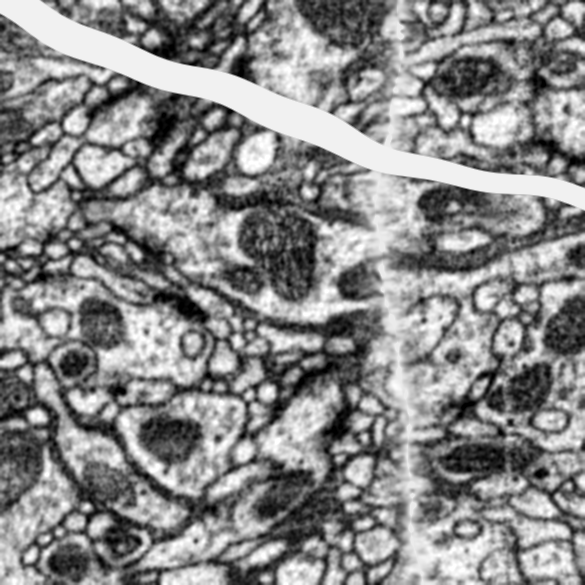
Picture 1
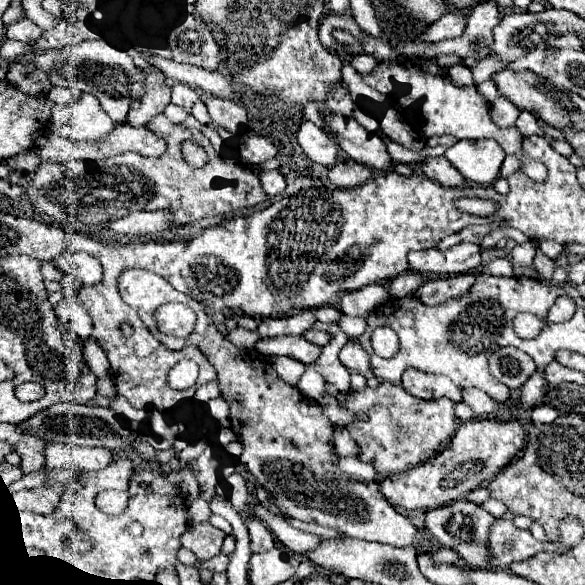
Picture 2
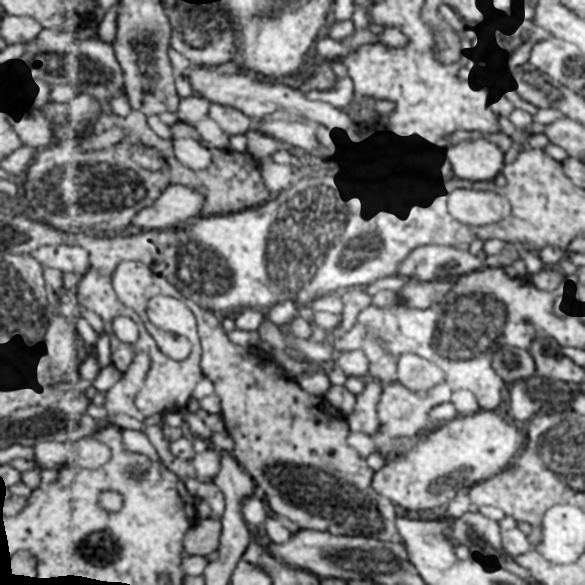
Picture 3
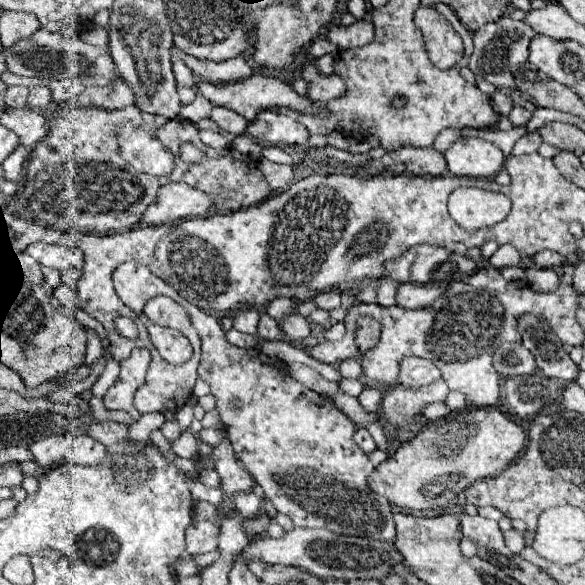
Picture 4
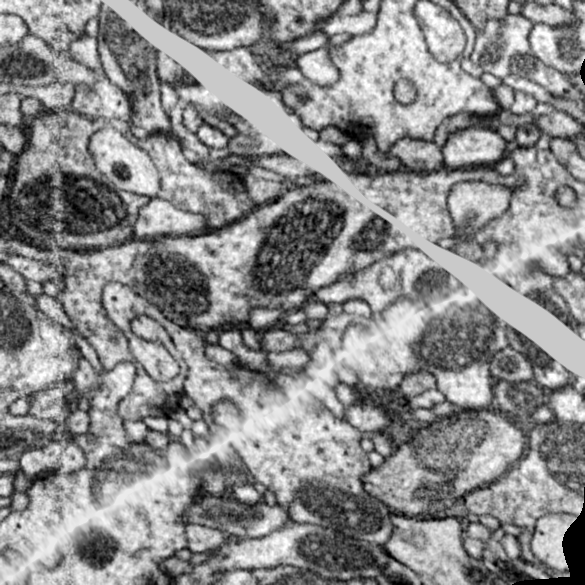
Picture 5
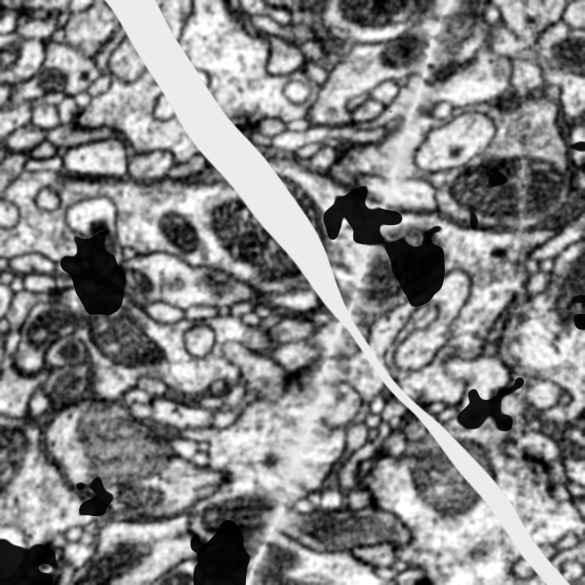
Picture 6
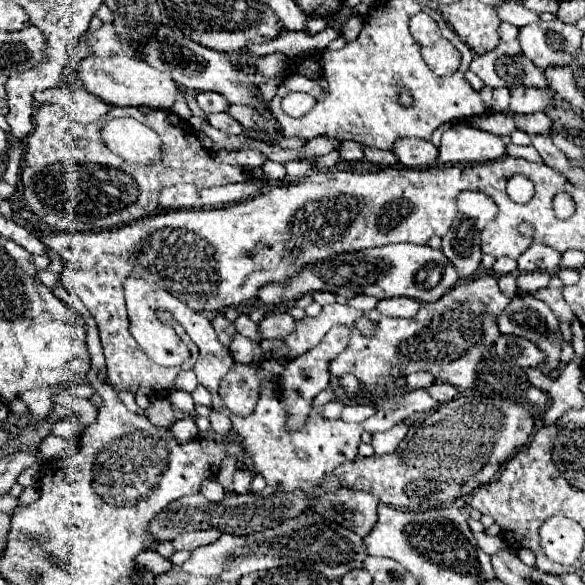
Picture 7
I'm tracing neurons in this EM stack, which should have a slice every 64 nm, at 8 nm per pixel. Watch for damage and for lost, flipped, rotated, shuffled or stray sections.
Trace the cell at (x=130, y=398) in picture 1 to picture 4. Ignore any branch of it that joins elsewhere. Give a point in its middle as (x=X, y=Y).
(x=415, y=373)

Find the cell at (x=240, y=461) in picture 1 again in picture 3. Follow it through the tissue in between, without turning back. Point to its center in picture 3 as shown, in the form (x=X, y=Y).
(x=363, y=443)

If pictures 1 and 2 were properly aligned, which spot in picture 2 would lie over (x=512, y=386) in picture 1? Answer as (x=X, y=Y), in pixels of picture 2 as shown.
(x=65, y=357)

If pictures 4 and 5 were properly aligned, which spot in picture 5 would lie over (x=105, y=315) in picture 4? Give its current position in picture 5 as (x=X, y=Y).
(x=92, y=329)

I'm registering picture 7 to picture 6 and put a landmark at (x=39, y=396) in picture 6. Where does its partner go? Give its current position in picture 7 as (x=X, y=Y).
(x=541, y=396)

